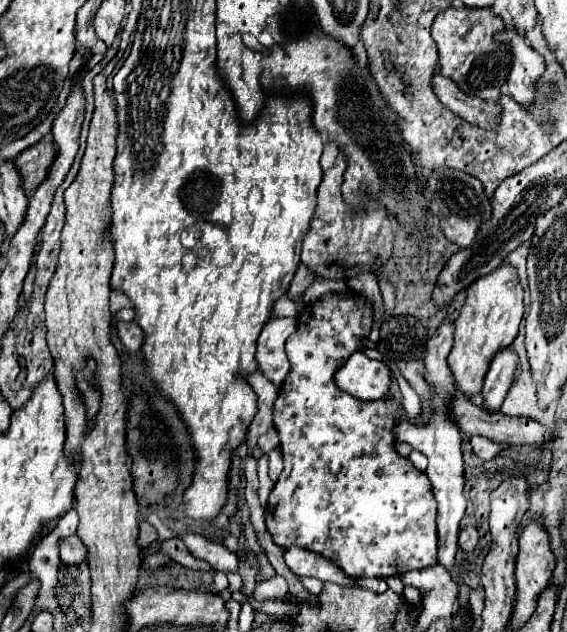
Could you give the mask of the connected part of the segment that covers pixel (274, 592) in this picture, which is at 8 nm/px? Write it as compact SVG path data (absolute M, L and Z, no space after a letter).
M277 575L271 581L265 581L257 585L255 597L285 597L287 595L287 583Z

